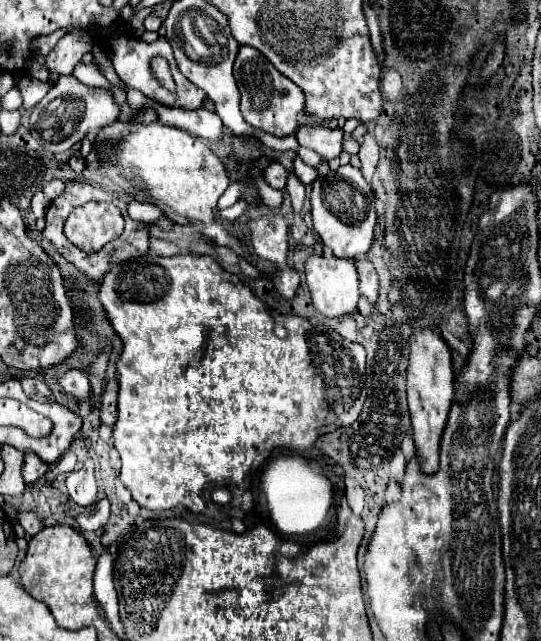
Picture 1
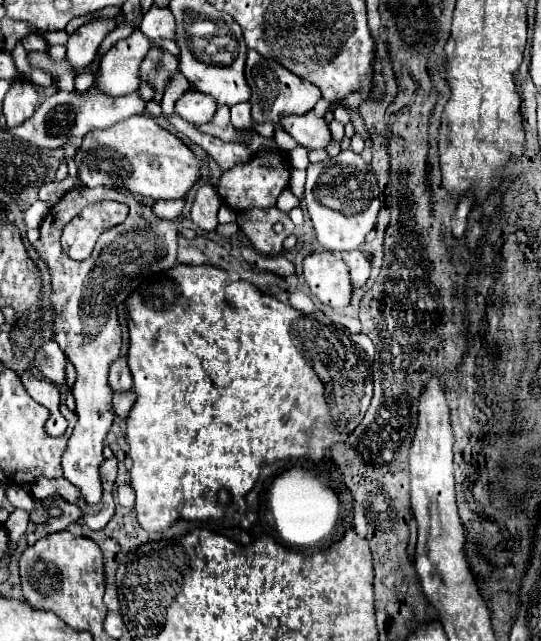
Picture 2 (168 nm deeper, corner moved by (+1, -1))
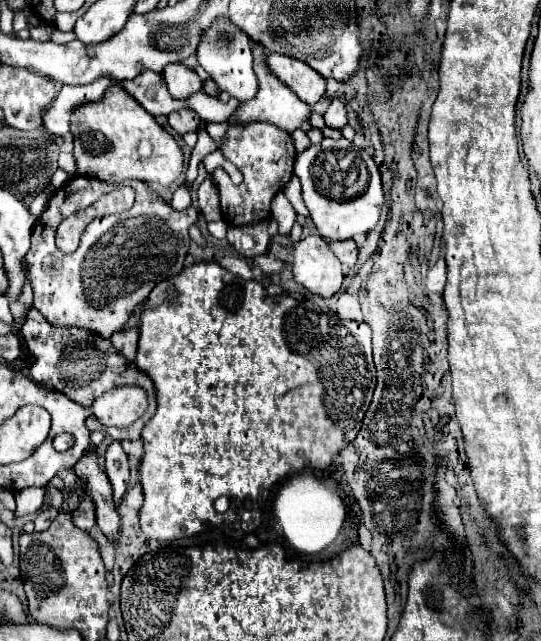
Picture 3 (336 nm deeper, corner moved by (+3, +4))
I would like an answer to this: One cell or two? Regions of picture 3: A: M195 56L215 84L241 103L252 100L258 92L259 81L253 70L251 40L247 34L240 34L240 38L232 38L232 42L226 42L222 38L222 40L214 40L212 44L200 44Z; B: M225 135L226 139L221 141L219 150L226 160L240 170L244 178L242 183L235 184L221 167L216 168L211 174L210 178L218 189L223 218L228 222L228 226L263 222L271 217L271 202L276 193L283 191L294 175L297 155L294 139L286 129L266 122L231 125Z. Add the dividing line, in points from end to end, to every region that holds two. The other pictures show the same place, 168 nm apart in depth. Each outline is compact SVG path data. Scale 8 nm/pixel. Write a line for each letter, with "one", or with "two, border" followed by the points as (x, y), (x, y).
A: one
B: one

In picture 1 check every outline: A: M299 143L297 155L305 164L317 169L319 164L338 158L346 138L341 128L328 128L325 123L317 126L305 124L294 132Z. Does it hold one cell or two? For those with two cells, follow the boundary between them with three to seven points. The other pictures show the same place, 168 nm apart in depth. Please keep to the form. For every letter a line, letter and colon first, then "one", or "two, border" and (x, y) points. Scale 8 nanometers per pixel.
A: two, border (300, 147), (312, 149), (324, 160)

